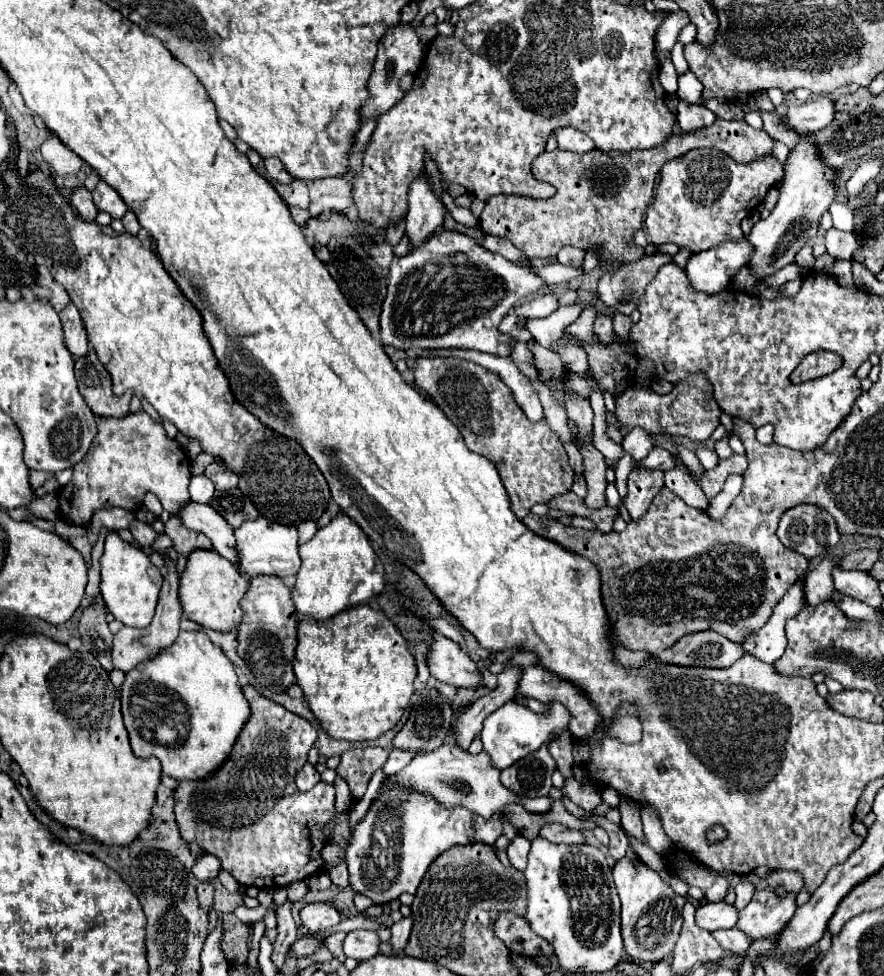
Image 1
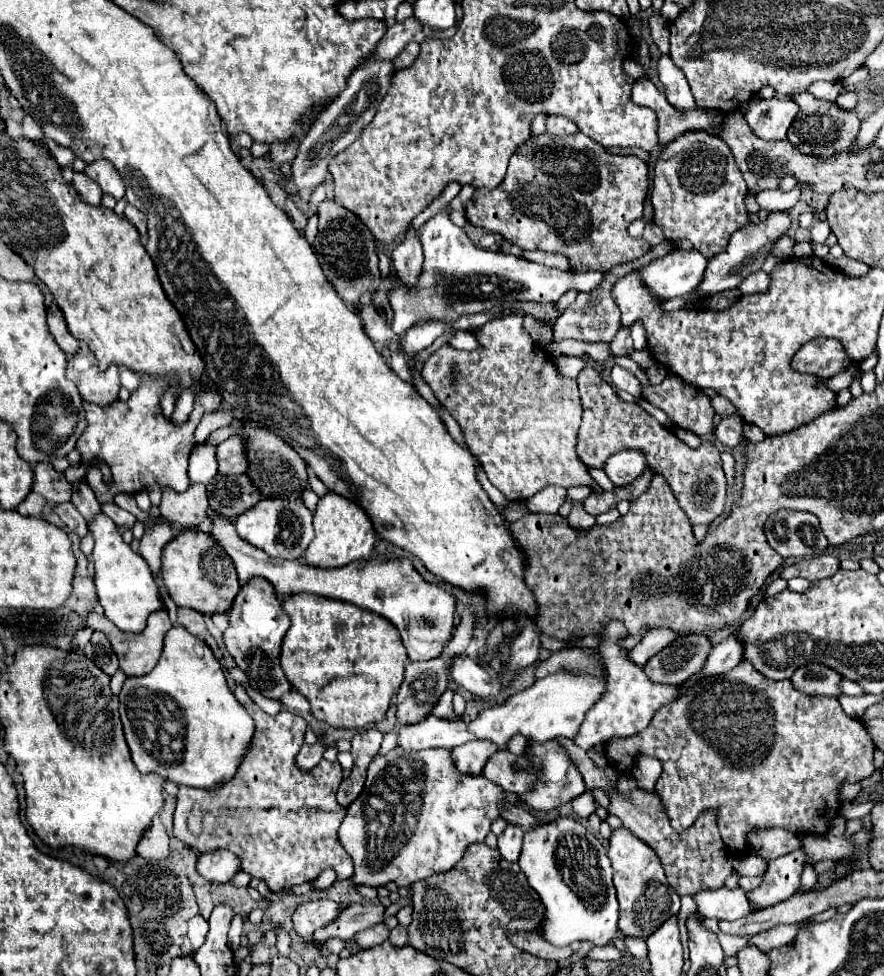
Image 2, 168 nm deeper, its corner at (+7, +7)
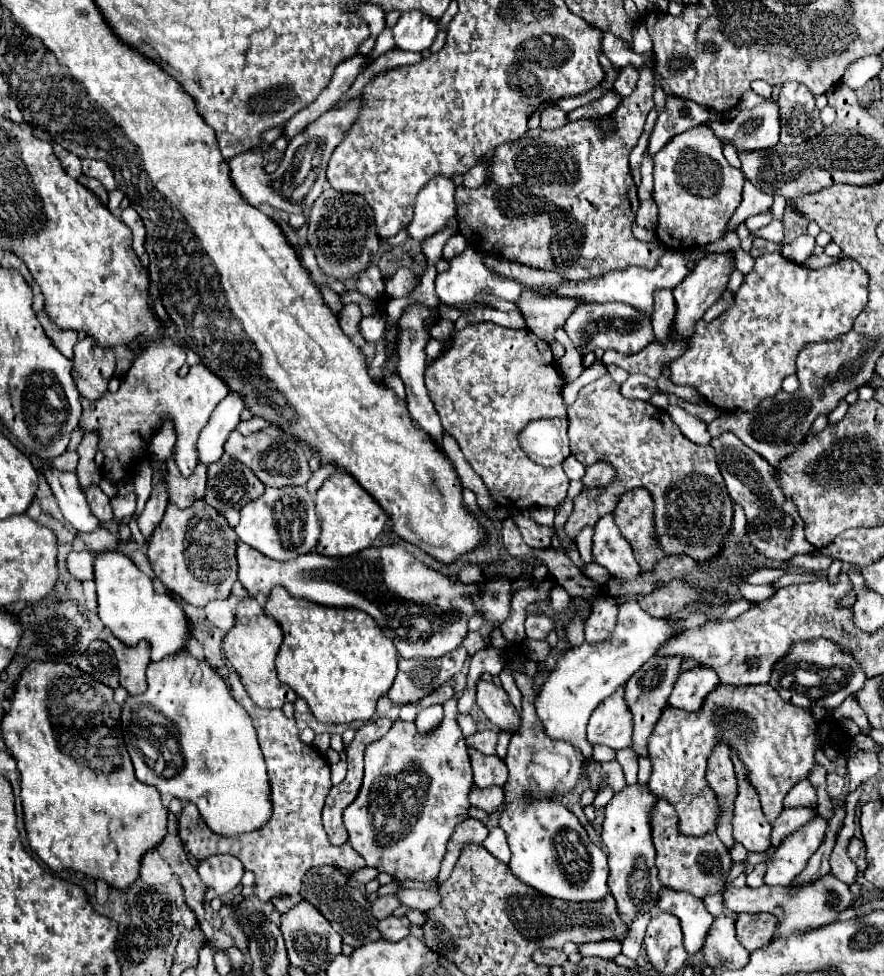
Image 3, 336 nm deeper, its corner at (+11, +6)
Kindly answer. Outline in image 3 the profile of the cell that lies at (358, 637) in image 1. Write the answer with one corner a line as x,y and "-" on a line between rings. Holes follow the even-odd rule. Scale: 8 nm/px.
275,586
269,592
263,610
271,618
275,618
283,630
283,644
275,660
279,680
291,686
297,692
297,696
301,696
309,704
313,716
319,722
329,724
371,720
375,714
377,698
387,694
397,674
397,650
393,642
375,624
375,620
369,614
355,608
325,608
309,604
307,600
293,598
283,586

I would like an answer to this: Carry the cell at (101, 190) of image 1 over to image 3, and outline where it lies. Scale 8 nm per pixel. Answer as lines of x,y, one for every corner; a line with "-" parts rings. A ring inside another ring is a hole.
81,160
81,170
85,176
89,178
95,178
99,180
105,190
115,190
115,178
113,178
113,172
109,170
109,166
101,160

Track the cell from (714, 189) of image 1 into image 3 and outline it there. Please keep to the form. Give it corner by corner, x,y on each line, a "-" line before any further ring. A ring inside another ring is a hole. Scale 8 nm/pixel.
695,126
673,138
653,158
653,200
659,208
657,238
671,250
687,250
721,240
725,226
741,204
743,174
725,160
723,146
709,126

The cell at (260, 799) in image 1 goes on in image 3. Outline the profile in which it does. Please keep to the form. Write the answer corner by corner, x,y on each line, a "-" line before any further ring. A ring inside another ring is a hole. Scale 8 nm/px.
235,670
229,672
227,682
231,686
233,698
247,710
257,730
259,746
269,768
275,808
271,820
261,830
225,838
213,834
213,830
209,830
209,826
199,816
197,806
187,802
179,818
179,838
183,840
187,850
197,860
205,860
215,854
233,854
235,858
239,858
243,868
255,874
255,882
253,882
255,896
263,902
269,902
277,892
299,894
301,878
313,866
333,864
341,870
351,870
351,872
365,868
365,860
349,844
333,846
325,834
321,822
321,810
331,790
329,764
325,756
313,750
313,746
307,746
299,740
299,728
295,720
285,718
283,710
261,710
259,706
253,706
253,700
247,696
239,680
239,674

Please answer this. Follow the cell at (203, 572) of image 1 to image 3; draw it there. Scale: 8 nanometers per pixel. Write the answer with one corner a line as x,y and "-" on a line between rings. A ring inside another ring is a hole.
205,498
193,502
193,506
185,510
167,504
161,524
147,540
147,556
157,580
161,580
169,592
199,608
207,606
211,600
223,600
231,594
231,586
237,580
235,550
235,530
227,524
221,512
205,502

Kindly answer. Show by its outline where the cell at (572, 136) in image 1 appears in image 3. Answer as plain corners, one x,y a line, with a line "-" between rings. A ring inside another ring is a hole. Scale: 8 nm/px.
545,108
541,112
541,128
543,130
555,130
567,124
567,114
561,108

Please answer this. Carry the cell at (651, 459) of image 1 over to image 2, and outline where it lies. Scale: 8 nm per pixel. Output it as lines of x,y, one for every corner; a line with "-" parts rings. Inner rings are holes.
623,449
609,457
603,469
615,487
625,487
645,473
645,457
637,449

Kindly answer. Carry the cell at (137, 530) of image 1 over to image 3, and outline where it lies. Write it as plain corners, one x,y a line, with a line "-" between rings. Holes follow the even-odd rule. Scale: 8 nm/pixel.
89,486
89,490
85,490
85,496
87,496
87,504
93,512
93,516
99,518
99,522
107,522
113,518
111,514
111,500
101,492
99,486

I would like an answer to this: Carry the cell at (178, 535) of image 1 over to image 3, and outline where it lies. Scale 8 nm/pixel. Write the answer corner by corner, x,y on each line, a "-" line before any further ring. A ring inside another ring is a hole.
173,456
167,458
167,484
169,484
169,502
177,504
179,508
189,508
193,500
203,498
205,484
207,484
207,466
197,466
189,478
181,478

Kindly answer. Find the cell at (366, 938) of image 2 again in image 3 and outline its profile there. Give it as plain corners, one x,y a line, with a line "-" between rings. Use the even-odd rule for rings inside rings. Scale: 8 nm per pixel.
389,916
389,918
383,918
379,922
379,932
385,940
391,940
391,942
397,942
405,936
409,936
409,926
411,922
407,918
395,918
395,916

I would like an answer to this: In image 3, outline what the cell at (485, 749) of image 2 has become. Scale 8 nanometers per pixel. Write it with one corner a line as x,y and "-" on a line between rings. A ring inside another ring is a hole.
481,730
467,740
467,746
477,748
483,754
495,754
497,738
499,738
499,730

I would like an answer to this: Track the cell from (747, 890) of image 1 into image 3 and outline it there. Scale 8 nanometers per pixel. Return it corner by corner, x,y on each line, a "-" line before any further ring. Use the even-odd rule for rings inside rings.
761,862
761,864
757,864
755,870
747,876
747,886
751,886
751,888
759,888
759,886
763,884
763,876
765,876
765,864

